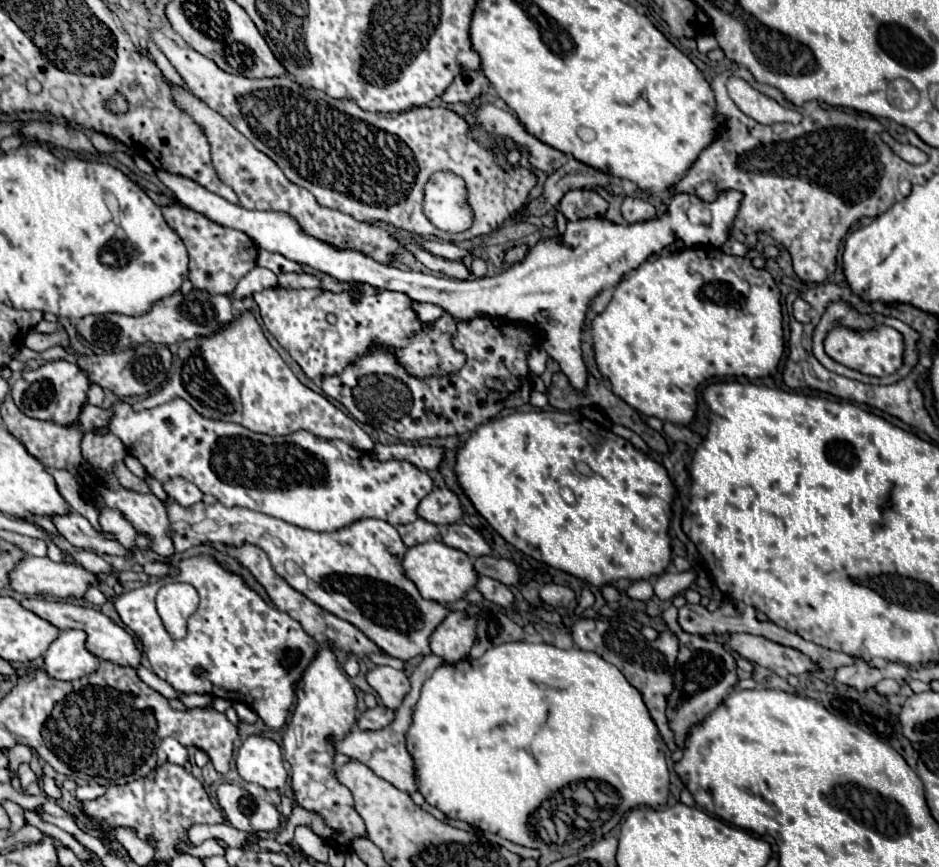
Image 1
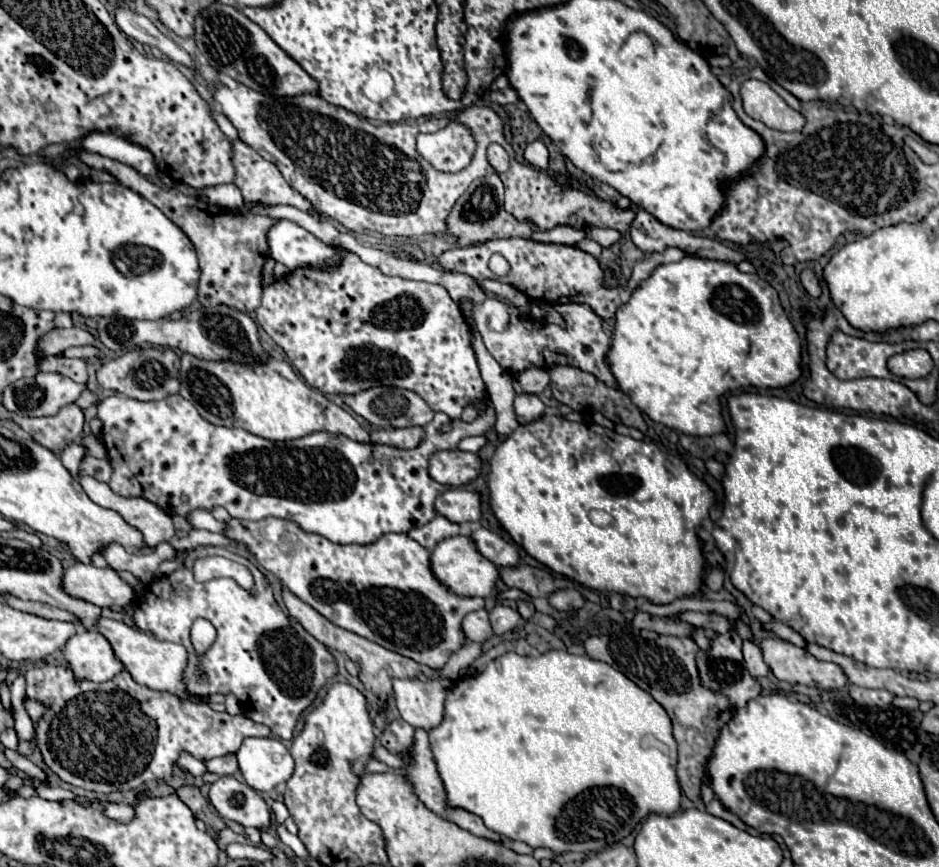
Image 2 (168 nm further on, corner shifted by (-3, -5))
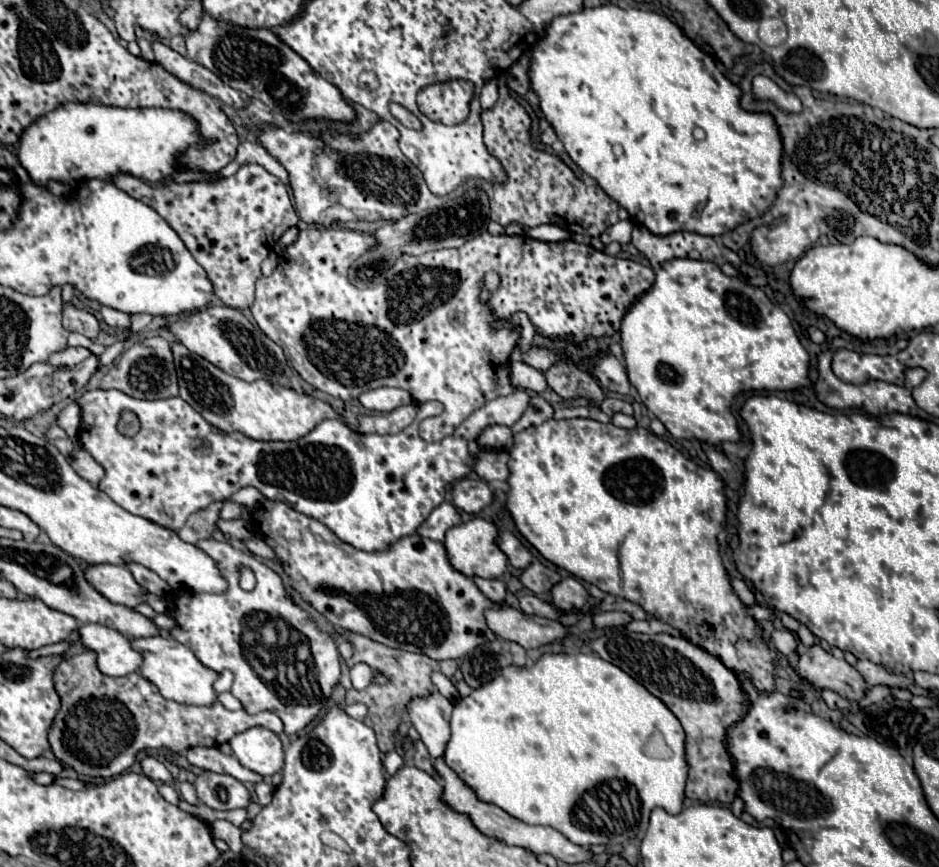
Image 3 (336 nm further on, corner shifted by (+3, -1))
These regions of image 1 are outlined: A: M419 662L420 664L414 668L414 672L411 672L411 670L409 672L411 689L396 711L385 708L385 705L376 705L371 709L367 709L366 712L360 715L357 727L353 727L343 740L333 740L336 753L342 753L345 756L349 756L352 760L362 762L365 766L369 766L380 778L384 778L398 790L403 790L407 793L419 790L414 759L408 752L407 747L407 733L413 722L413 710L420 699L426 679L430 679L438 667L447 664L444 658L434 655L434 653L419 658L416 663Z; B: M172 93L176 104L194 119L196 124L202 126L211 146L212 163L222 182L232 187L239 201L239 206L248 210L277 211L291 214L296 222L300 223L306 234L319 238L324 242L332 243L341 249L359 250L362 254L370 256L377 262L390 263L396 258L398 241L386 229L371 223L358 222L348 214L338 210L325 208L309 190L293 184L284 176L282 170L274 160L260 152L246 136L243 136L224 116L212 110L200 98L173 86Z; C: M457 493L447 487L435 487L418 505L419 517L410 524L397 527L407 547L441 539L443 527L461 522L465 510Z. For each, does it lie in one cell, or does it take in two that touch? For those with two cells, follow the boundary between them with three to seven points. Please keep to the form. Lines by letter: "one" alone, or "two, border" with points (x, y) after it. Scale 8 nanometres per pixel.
A: two, border (395, 711), (390, 723), (381, 729), (365, 730), (357, 727)
B: one
C: two, border (419, 517), (421, 516), (436, 523), (441, 528)

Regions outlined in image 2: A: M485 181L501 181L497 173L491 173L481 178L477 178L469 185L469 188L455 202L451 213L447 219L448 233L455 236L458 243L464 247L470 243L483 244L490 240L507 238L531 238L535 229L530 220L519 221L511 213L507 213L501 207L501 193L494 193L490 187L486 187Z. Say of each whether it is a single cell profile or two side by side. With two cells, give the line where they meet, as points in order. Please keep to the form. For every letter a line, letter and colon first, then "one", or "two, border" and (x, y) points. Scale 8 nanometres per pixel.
A: one

